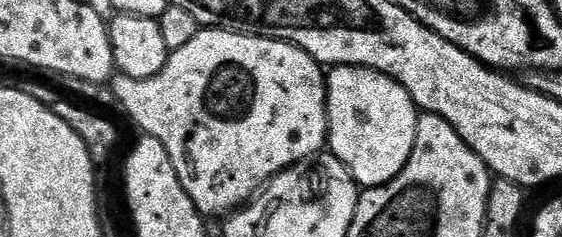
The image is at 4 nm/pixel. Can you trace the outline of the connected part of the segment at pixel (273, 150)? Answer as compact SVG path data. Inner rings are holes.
M202 29L198 37L194 37L194 41L189 41L183 49L169 54L162 73L154 73L152 79L135 79L117 74L111 80L110 86L118 107L121 107L144 130L141 132L147 138L157 139L162 149L170 153L170 161L178 173L178 181L182 181L182 189L186 189L190 201L194 201L194 205L204 217L209 217L208 215L224 217L245 206L279 171L284 171L311 155L321 154L328 142L328 89L325 72L321 64L309 57L304 50L292 43L283 43L281 39L263 39L257 35L243 35L237 31Z

